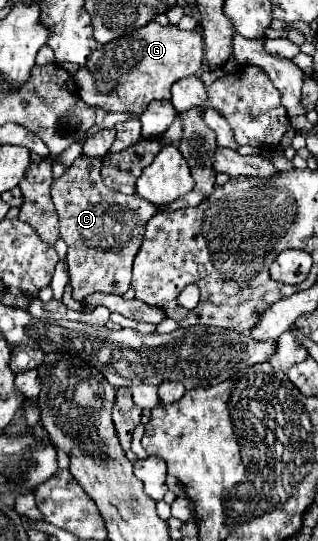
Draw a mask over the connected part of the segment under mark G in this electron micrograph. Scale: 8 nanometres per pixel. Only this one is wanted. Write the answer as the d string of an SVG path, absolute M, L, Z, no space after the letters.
M157 21L147 23L145 27L137 29L135 33L115 39L99 49L93 51L91 59L87 61L87 69L79 69L75 73L75 83L77 83L77 91L79 97L87 103L87 105L99 105L105 111L135 111L135 113L143 113L145 107L149 105L149 101L153 99L169 99L171 93L171 85L183 77L191 77L197 75L201 65L203 65L203 51L205 43L203 43L203 35L201 35L201 27L191 29L191 31L181 31L177 25L159 25Z

